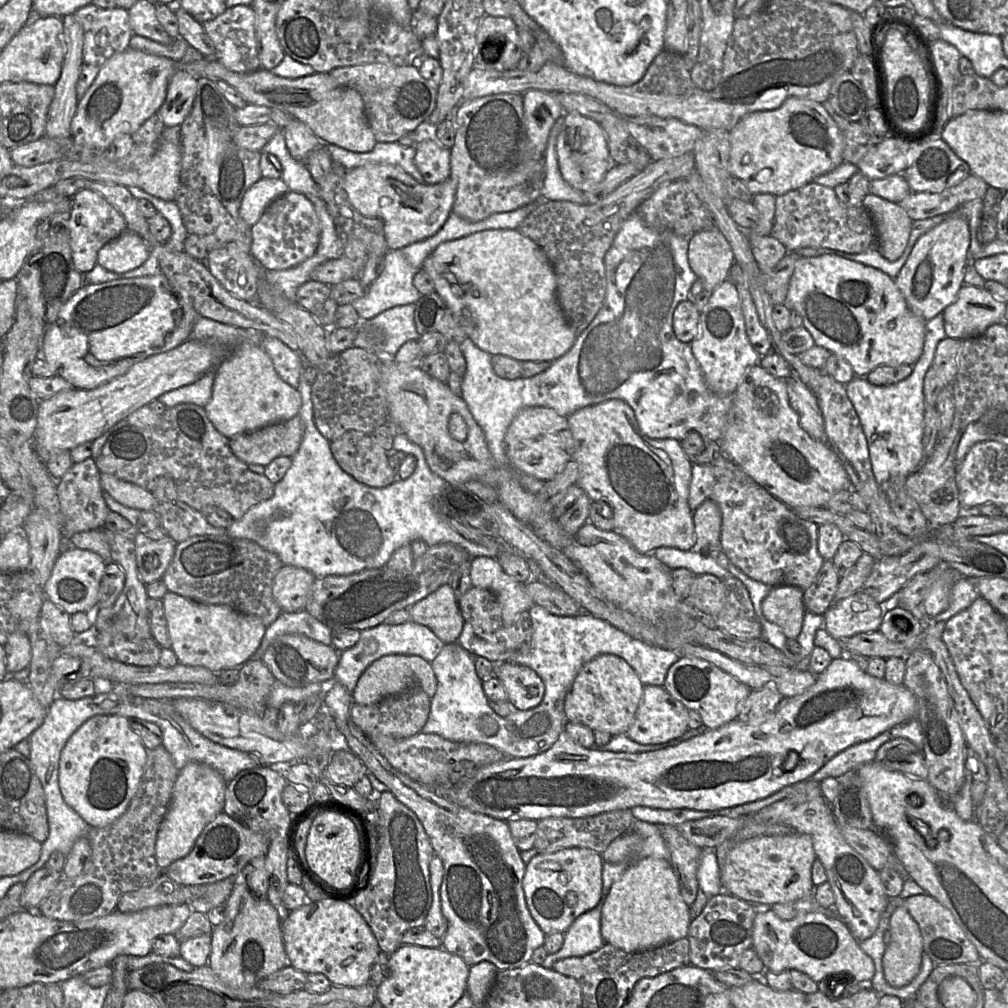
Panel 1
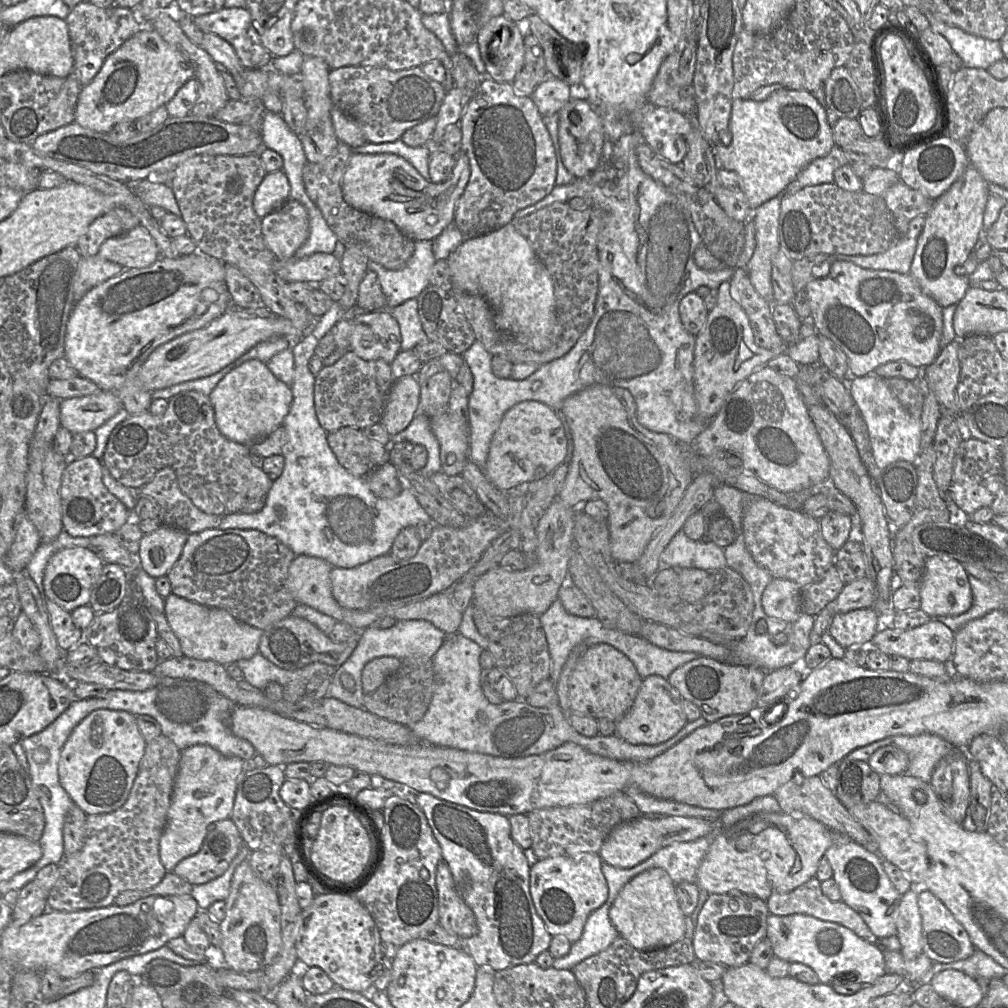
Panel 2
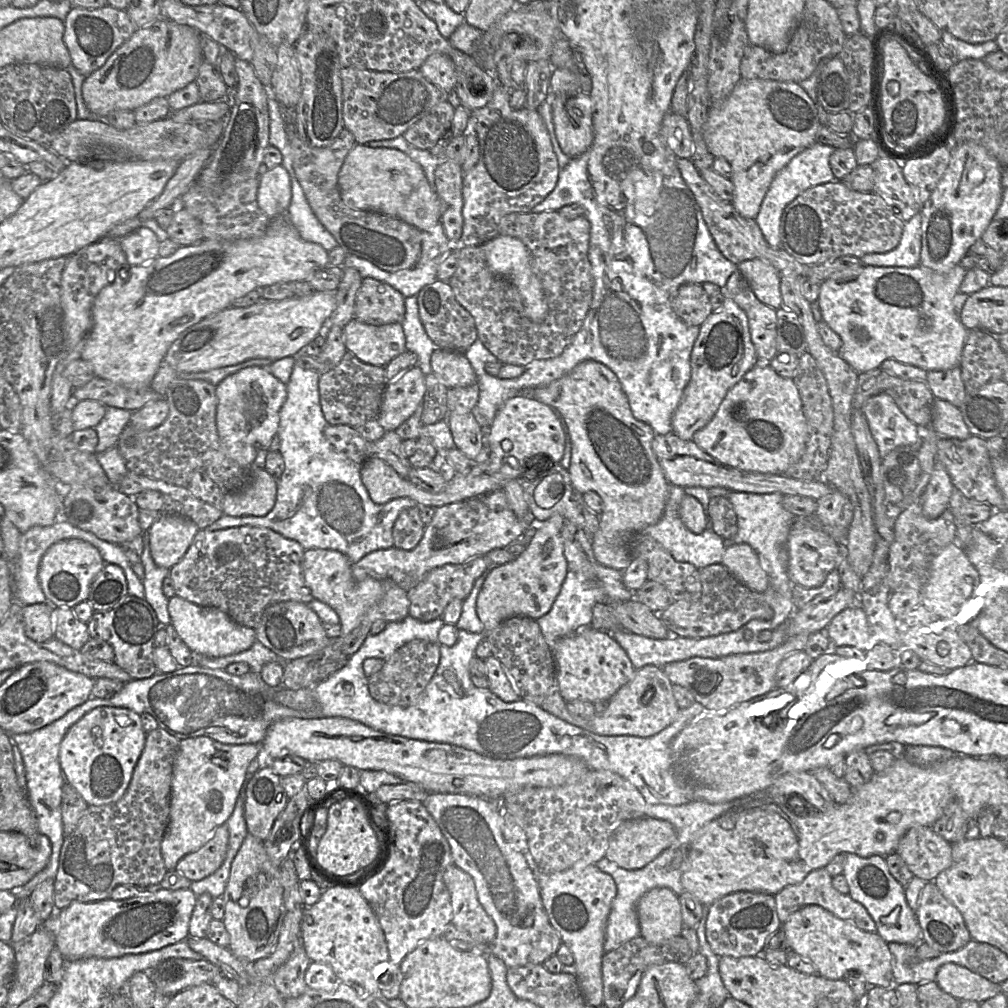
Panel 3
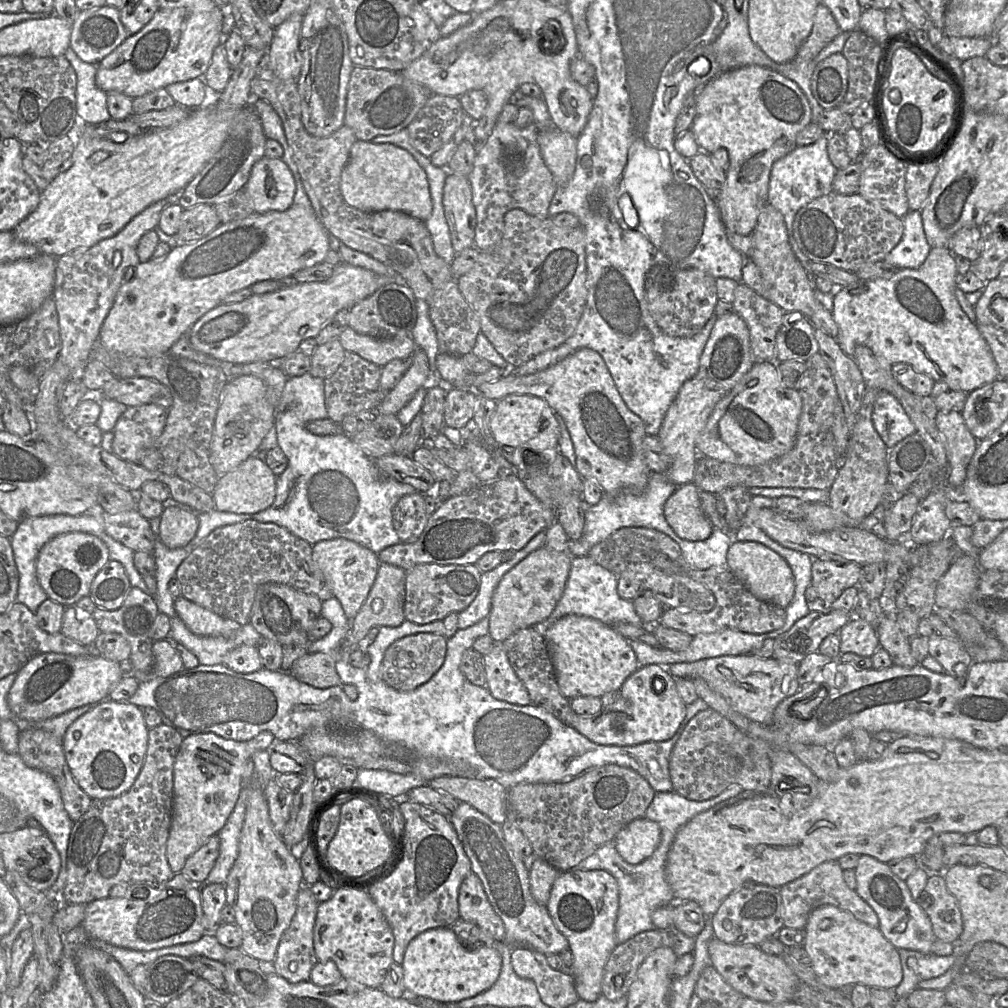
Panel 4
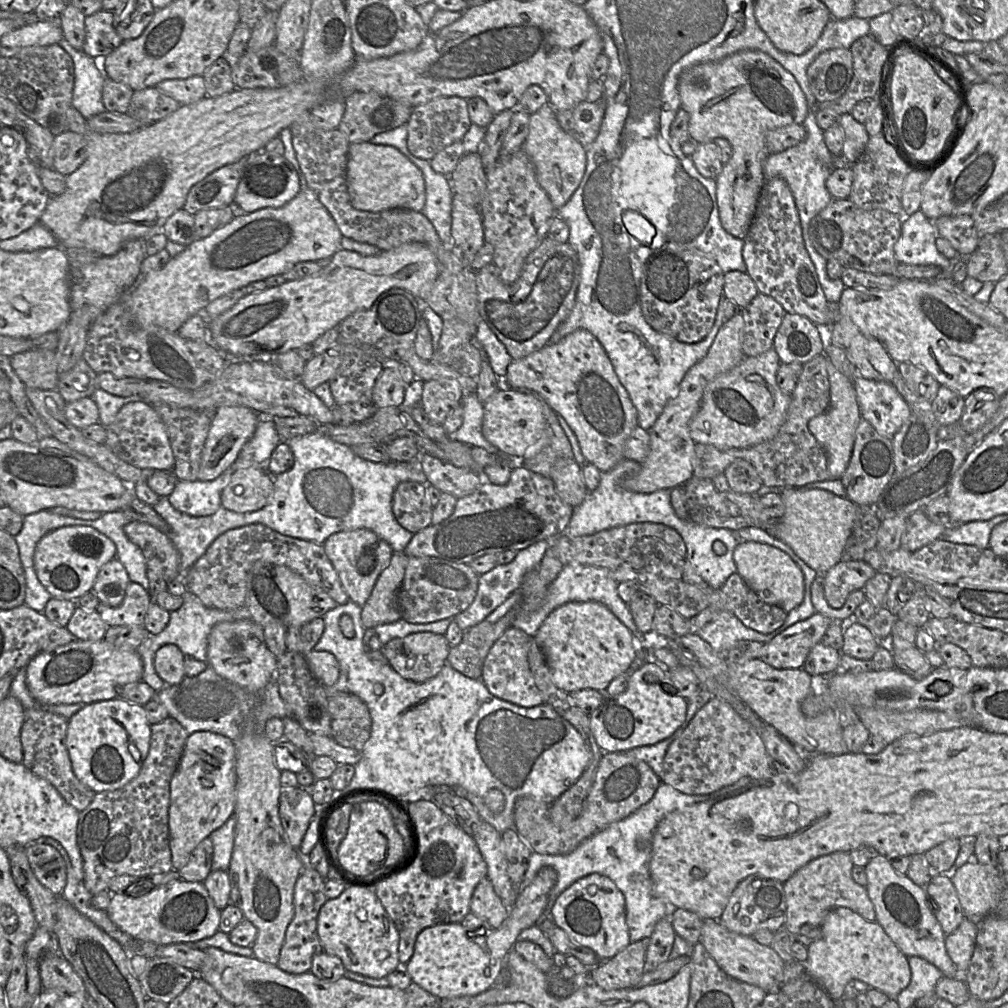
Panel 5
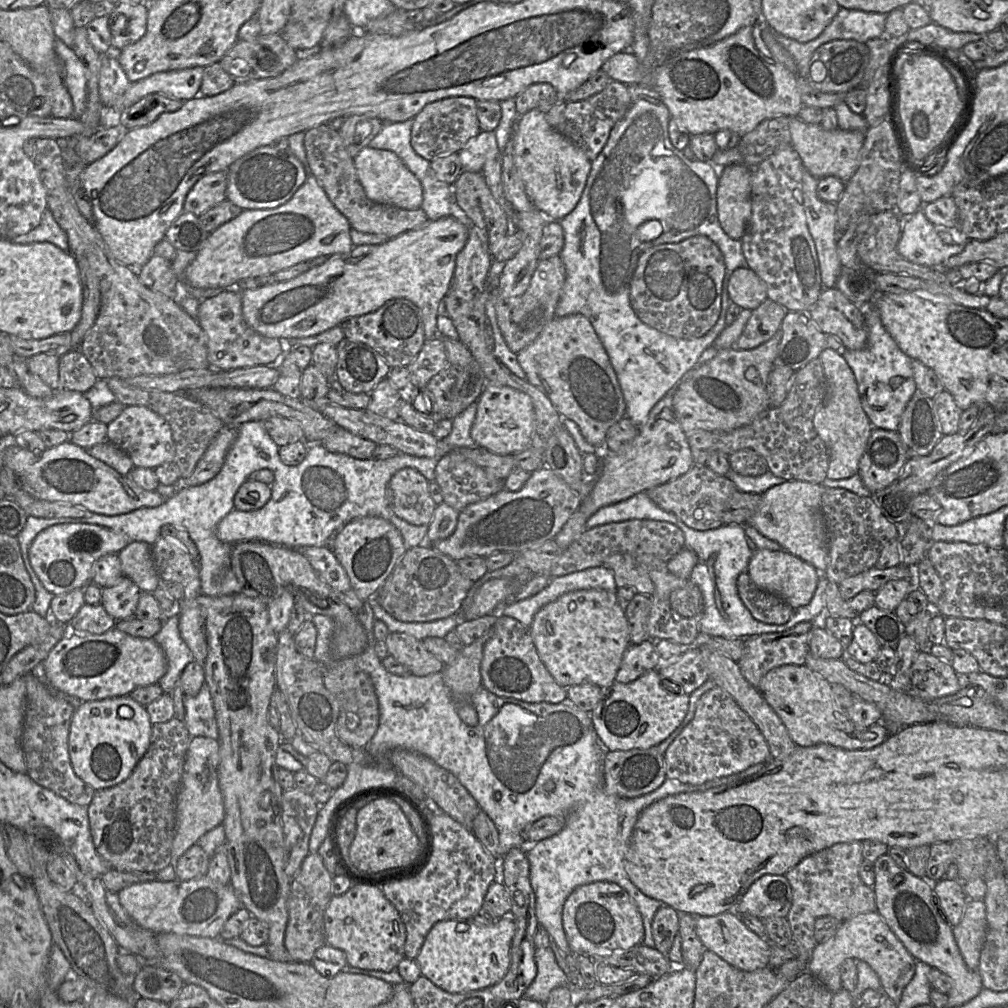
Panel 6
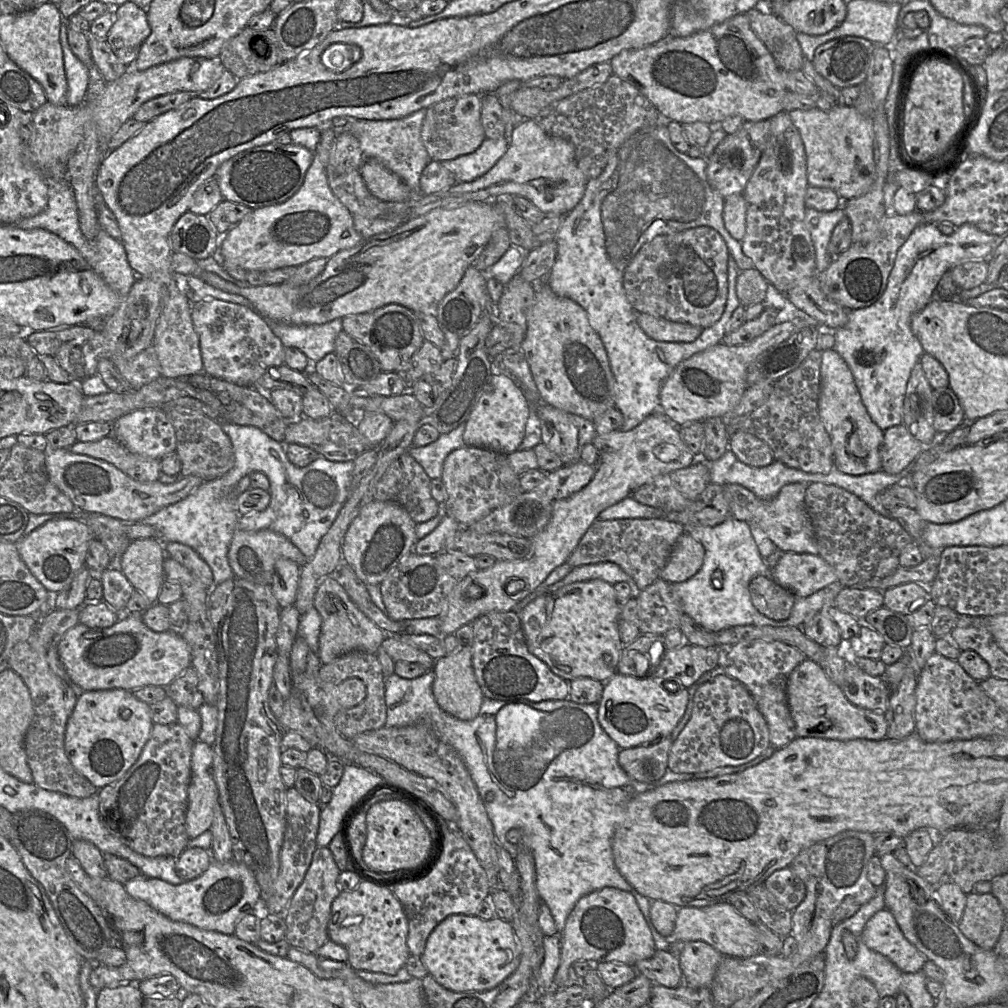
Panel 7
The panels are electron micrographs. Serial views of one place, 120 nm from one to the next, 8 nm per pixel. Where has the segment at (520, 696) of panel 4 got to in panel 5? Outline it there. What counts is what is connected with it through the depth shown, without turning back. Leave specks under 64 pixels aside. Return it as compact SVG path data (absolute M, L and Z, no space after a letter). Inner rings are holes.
M512 625L495 641L487 653L483 665L481 681L495 697L522 707L544 704L543 695L537 688L528 663L528 650L532 637Z

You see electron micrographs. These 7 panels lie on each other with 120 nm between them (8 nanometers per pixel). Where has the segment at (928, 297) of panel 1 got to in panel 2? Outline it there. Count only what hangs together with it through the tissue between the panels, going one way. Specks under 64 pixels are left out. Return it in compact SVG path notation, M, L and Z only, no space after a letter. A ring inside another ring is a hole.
M969 165L951 187L934 200L932 209L926 215L923 230L918 238L910 274L915 278L922 290L942 308L957 304L971 286L968 276L958 274L957 268L965 262L978 240L983 226L983 216L989 195L989 183L975 167Z

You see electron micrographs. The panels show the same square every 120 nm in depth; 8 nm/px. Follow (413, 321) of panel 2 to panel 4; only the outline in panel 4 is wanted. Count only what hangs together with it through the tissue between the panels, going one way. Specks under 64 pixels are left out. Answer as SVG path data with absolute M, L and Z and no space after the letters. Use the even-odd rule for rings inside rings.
M416 299L417 320L410 335L417 348L423 350L429 361L430 374L436 371L436 356L440 352L435 327L429 316L429 307L426 301Z

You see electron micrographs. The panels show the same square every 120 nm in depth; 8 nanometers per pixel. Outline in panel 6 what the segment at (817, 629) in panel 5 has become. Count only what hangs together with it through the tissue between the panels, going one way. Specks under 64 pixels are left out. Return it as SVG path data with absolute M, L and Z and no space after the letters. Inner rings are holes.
M801 622L780 633L766 633L745 639L745 646L737 662L744 678L758 689L762 678L772 669L784 665L805 665L809 651L809 634L816 623Z

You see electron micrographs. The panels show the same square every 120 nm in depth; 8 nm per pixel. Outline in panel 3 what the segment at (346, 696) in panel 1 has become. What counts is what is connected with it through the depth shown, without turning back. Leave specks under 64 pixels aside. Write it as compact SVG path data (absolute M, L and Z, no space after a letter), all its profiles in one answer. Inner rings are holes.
M430 794L426 801L423 803L425 808L428 810L430 815L433 817L437 825L439 826L441 832L449 843L451 848L453 864L458 867L462 871L469 874L475 883L475 888L477 891L477 896L480 904L487 912L487 914L492 918L496 925L496 936L491 943L484 946L483 952L489 953L491 952L494 956L498 957L503 961L507 968L509 967L517 967L517 966L525 966L527 964L543 964L544 961L549 958L551 955L555 955L559 946L562 943L562 940L555 930L555 928L551 925L547 912L543 906L543 902L540 895L540 887L538 883L538 876L529 868L528 863L526 862L524 853L513 849L505 840L503 836L503 825L505 821L505 813L503 804L501 801L491 801L480 799L473 796L462 795L462 794Z

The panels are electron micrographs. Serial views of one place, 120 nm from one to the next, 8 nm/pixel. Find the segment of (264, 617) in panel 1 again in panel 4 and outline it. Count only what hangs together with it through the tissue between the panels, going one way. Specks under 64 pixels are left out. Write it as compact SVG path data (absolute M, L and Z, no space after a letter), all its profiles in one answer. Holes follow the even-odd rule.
M244 521L213 530L179 565L175 578L180 583L181 596L244 625L251 622L251 610L257 589L265 583L284 584L306 594L315 595L322 601L334 597L322 571L313 560L312 547L313 545L307 541L277 524Z

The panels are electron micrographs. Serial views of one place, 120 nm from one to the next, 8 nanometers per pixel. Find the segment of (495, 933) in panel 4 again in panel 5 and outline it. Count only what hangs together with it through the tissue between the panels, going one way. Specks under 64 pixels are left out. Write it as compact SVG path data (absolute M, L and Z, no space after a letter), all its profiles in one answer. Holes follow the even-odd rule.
M483 878L476 886L470 902L470 912L486 920L493 929L499 928L508 915L508 910L487 878Z

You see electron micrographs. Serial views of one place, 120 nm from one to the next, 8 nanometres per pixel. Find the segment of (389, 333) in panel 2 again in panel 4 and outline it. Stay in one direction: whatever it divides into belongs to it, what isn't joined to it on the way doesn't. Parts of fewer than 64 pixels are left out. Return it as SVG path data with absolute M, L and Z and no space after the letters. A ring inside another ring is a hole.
M349 326L345 327L338 339L346 351L354 352L379 367L385 366L394 359L404 360L412 356L417 348L409 334L377 339L359 334Z

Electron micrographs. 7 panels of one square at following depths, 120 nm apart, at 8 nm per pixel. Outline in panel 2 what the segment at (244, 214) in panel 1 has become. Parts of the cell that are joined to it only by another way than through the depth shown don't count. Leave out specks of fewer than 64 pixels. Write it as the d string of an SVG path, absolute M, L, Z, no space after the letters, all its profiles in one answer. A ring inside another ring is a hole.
M283 170L267 173L253 198L253 208L260 218L290 199L290 183Z

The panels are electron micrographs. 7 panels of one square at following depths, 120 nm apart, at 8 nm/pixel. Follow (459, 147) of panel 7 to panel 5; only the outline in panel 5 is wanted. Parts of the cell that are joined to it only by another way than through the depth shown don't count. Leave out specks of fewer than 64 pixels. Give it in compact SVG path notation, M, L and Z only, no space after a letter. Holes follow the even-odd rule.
M439 97L412 108L407 121L407 148L414 156L431 160L445 147L462 141L468 131L469 119L467 100L461 97Z

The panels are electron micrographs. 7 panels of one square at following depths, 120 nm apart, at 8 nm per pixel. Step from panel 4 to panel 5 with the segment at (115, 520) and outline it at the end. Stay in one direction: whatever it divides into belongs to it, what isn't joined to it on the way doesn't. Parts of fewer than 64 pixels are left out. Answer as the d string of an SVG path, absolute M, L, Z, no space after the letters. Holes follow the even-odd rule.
M136 520L126 524L124 532L128 539L141 549L147 567L159 570L167 583L180 577L179 552L166 534Z

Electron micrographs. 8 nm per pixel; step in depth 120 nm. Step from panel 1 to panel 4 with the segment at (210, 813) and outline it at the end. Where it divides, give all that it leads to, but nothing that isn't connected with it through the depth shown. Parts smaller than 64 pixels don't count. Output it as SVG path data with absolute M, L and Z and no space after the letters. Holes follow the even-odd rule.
M269 731L244 742L225 739L212 732L183 739L174 762L172 818L166 846L167 861L173 873L180 872L187 858L223 828L243 788L246 763L255 753L269 750L275 741Z

